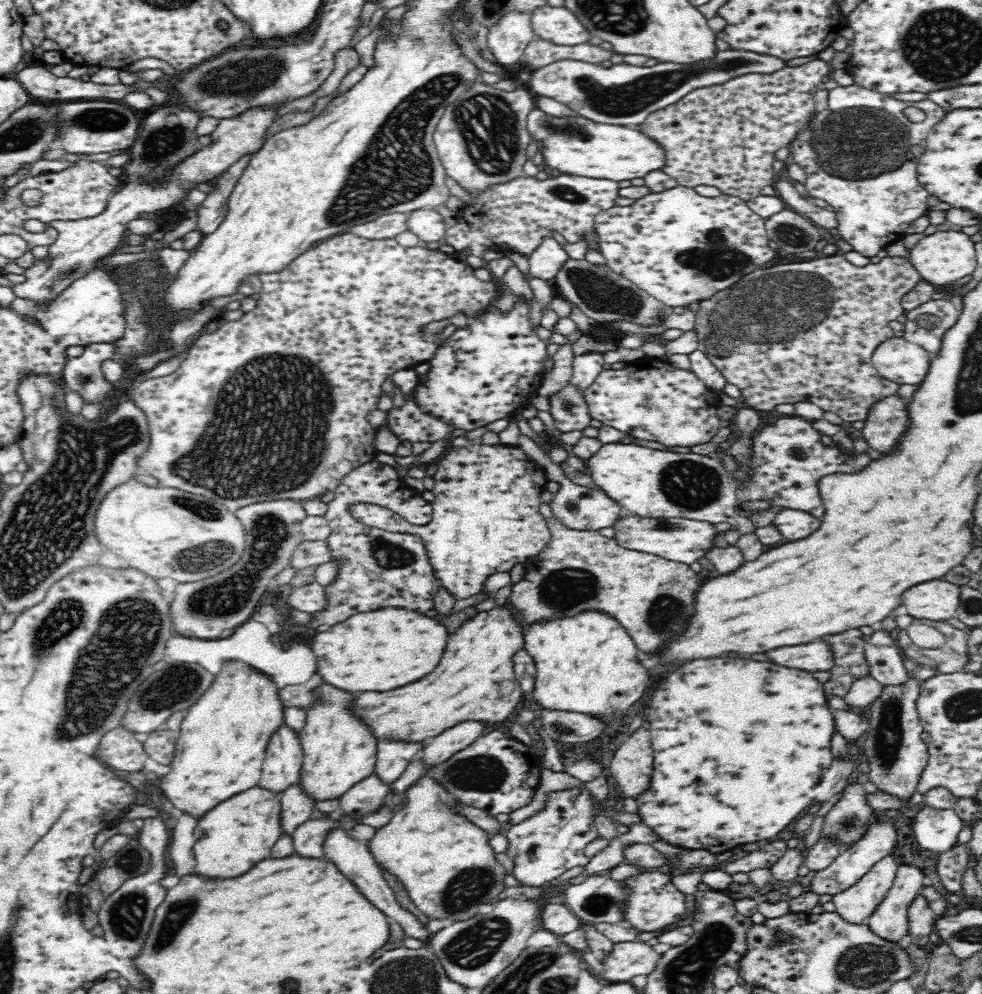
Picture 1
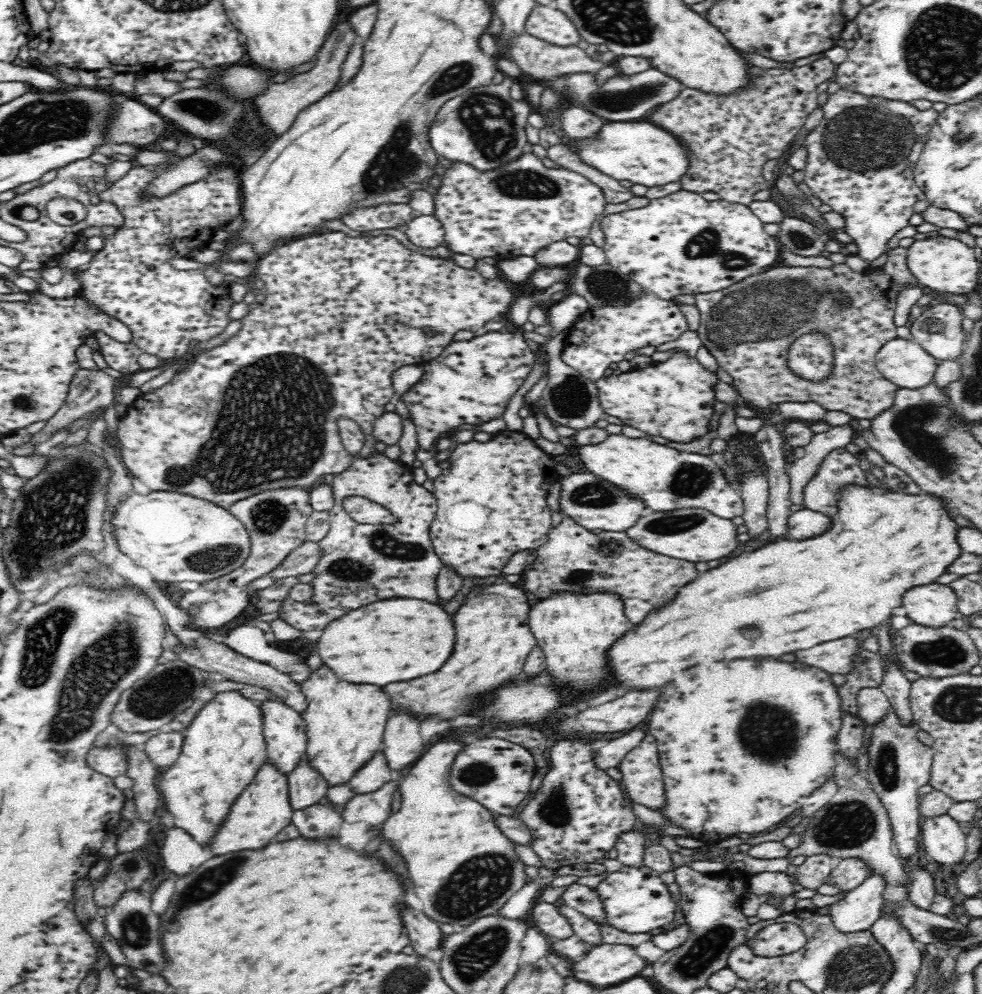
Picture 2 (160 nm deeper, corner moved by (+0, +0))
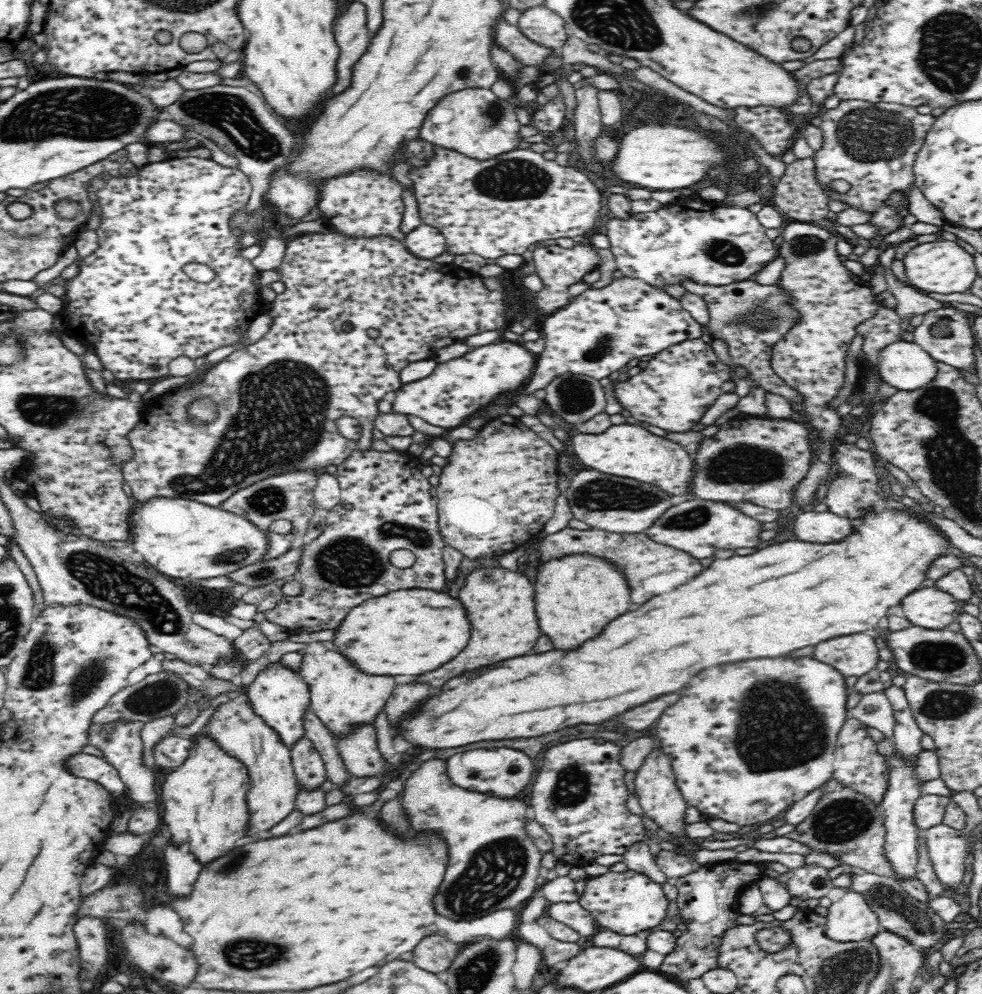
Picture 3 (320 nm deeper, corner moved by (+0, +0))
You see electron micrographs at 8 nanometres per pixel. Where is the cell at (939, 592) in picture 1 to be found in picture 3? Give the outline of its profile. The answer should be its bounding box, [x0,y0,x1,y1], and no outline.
[901,588,958,630]

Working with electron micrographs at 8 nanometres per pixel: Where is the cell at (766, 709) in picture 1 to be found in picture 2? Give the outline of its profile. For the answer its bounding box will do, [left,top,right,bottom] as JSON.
[648,660,842,842]

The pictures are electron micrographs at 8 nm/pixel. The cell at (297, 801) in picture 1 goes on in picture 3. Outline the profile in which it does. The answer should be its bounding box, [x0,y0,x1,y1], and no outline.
[290,734,327,789]

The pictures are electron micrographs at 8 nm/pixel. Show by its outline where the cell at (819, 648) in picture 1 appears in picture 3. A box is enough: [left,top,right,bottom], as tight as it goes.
[814,633,878,676]

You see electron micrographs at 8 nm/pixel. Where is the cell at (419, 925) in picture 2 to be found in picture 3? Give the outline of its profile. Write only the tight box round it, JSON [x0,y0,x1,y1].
[414,936,459,976]

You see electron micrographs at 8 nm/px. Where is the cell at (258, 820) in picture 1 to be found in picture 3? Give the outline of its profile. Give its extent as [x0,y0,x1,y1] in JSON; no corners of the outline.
[202,700,298,835]

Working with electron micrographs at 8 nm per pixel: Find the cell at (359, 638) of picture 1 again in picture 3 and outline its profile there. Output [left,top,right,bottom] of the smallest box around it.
[334,590,472,676]

